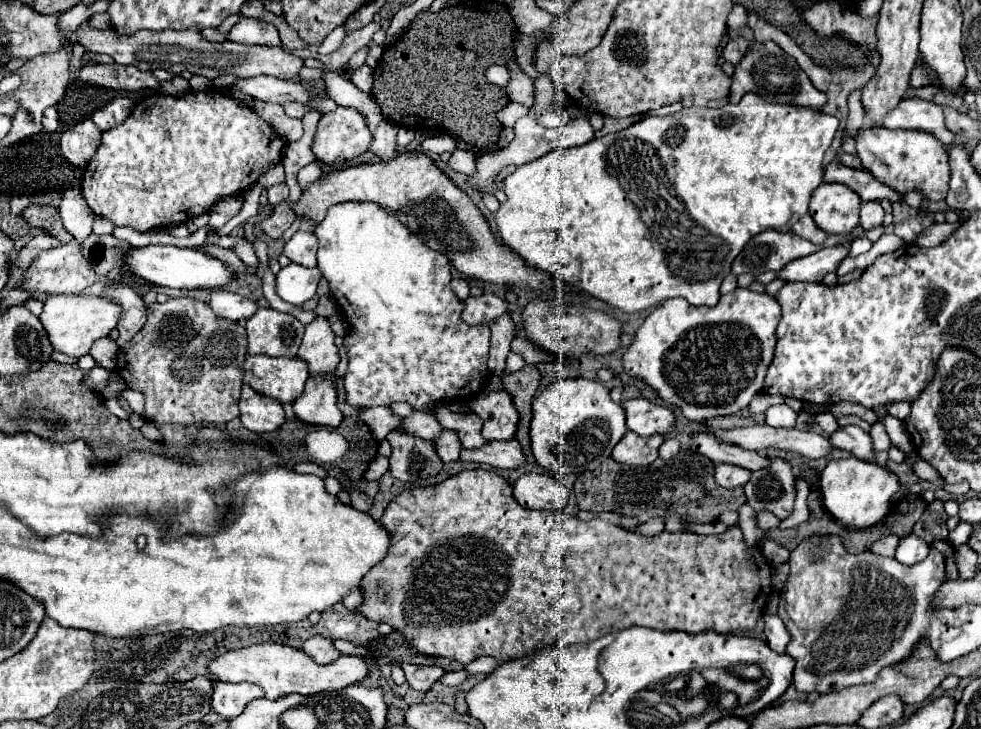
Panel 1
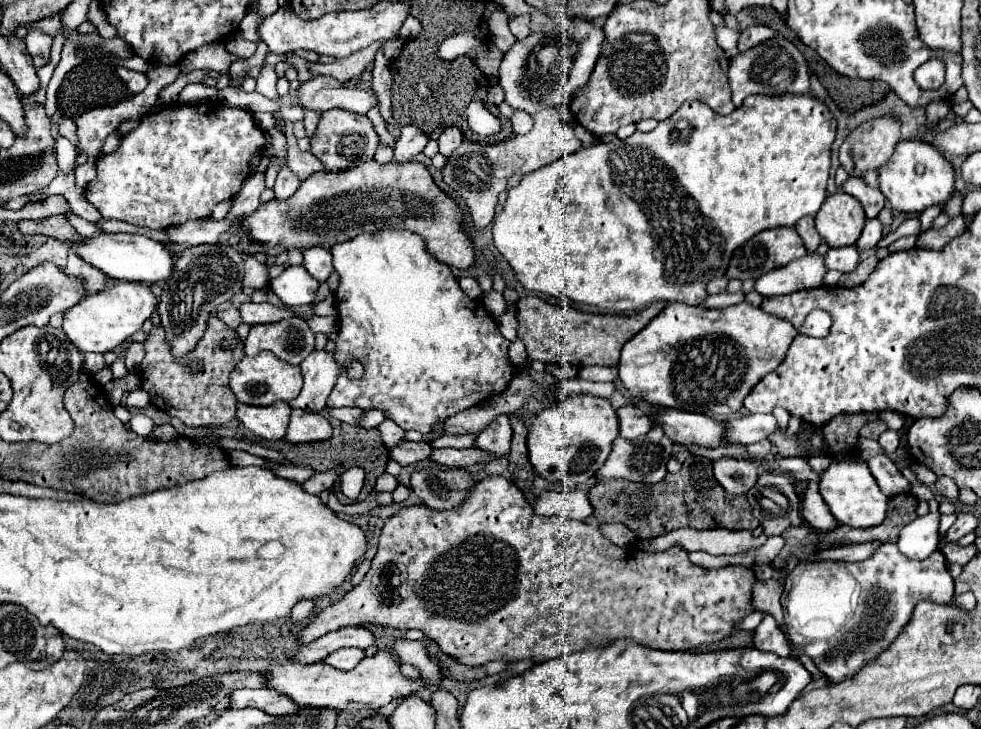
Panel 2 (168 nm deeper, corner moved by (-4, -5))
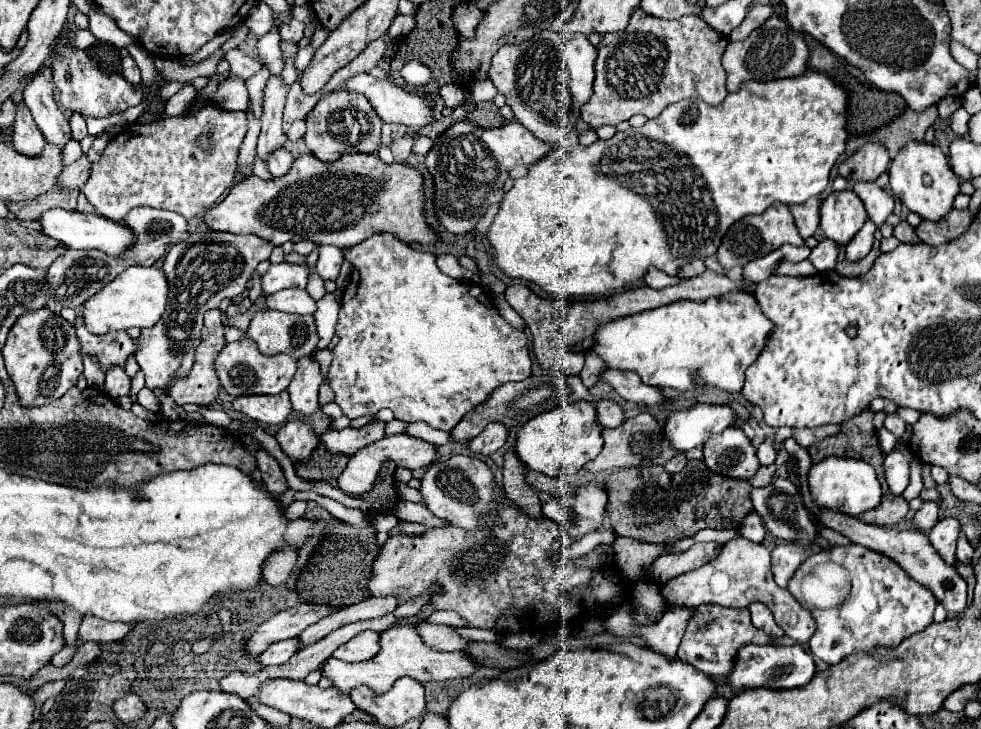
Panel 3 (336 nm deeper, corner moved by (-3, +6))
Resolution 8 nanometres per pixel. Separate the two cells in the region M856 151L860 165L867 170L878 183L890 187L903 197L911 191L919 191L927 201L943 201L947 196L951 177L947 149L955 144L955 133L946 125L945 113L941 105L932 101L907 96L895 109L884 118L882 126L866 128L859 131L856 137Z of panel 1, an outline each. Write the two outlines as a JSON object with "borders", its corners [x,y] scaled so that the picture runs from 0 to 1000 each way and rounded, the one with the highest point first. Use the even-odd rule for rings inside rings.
{"borders":[[[[925,132],[901,162],[900,174],[948,182],[959,200],[968,204],[973,198],[973,182],[964,171],[959,144],[950,139]]],[[[900,173],[881,174],[872,192],[879,230],[895,251],[914,263],[916,270],[929,262],[937,262],[945,276],[961,276],[965,269],[969,243],[966,209],[948,182]]]]}

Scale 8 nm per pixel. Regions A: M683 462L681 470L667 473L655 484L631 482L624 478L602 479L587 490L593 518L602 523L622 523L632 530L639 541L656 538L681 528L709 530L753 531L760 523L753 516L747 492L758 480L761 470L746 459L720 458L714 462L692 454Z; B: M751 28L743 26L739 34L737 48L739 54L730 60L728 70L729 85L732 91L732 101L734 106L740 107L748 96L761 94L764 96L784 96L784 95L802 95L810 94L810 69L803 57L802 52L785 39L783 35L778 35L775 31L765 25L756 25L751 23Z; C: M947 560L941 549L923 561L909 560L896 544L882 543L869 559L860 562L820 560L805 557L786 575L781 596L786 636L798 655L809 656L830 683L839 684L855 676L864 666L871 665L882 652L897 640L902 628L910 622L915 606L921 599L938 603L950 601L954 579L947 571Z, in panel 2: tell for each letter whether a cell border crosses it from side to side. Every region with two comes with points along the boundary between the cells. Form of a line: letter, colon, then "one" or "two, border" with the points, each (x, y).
A: two, border (713, 462), (712, 471), (716, 481), (729, 493), (745, 494)
B: two, border (776, 35), (758, 44), (740, 53)
C: one

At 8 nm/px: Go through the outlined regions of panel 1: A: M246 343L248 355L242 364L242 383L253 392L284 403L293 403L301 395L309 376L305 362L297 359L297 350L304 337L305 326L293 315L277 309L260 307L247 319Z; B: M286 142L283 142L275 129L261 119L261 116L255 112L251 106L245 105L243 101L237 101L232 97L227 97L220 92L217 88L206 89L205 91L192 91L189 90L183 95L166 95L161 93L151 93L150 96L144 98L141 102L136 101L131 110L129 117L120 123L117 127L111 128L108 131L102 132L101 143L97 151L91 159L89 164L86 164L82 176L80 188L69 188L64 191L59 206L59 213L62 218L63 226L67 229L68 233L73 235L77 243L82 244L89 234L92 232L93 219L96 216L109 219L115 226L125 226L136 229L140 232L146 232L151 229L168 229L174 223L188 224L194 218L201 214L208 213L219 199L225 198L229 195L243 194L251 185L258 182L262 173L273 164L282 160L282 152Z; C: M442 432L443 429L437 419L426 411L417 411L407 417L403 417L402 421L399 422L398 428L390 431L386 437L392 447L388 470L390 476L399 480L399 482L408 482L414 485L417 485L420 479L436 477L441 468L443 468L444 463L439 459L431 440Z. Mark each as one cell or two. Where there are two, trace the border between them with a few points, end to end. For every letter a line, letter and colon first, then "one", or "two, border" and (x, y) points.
A: two, border (248, 354), (261, 353), (270, 356), (295, 358)
B: two, border (80, 188), (85, 204), (95, 216)
C: two, border (397, 429), (414, 435), (430, 441)

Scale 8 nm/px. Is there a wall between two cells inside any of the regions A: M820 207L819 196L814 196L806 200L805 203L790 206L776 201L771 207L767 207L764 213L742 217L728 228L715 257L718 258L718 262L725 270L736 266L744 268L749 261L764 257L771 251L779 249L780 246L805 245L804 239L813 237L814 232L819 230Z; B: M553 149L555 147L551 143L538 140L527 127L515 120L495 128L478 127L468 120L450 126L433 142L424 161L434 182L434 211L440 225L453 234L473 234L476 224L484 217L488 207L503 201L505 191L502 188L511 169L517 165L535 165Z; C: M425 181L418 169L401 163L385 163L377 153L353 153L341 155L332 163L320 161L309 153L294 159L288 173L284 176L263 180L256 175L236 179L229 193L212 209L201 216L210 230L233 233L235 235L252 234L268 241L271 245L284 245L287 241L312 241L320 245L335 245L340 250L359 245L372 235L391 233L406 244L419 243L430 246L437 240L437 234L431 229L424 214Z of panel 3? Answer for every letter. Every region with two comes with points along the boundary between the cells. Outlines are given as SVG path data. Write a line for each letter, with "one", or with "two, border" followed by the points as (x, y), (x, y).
A: two, border (789, 206), (793, 223), (803, 239)
B: one
C: one

